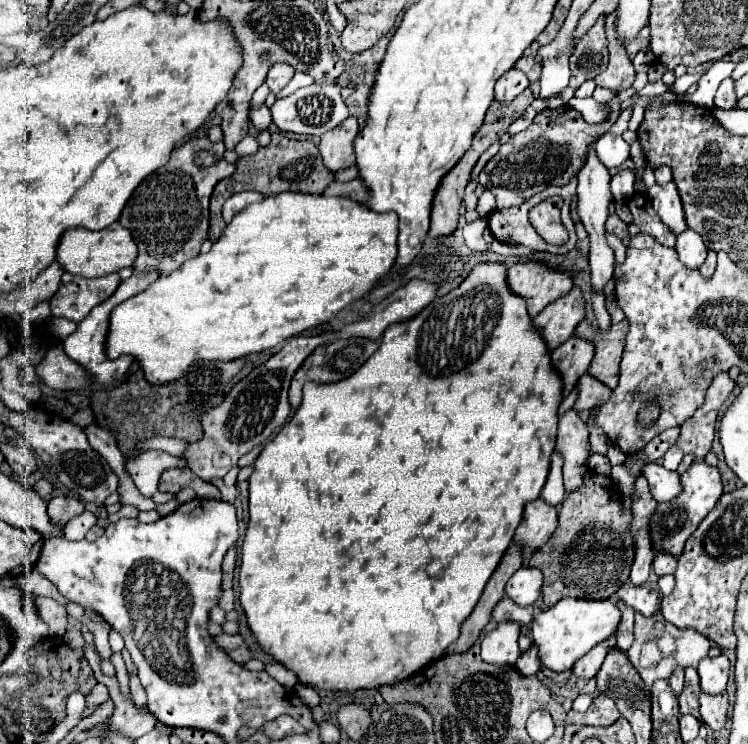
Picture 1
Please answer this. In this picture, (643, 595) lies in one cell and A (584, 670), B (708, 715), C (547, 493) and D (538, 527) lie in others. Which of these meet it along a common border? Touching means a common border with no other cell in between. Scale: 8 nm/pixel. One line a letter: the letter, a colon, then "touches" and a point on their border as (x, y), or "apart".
A: apart
B: apart
C: apart
D: apart

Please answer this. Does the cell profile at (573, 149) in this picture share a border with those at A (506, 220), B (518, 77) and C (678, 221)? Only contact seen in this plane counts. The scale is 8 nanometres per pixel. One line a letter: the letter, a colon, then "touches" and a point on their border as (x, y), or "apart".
A: touches (536, 194)
B: apart
C: apart

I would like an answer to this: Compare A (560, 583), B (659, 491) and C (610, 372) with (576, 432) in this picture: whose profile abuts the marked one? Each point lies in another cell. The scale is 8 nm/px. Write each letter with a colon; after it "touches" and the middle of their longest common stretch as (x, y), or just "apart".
A: touches (580, 484)
B: apart
C: apart

